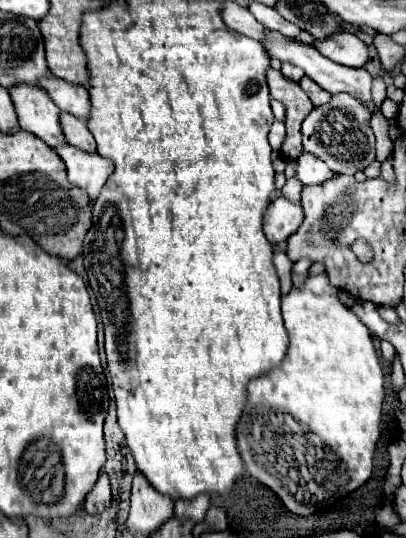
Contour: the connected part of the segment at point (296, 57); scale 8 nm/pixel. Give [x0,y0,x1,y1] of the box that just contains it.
[261,31,373,105]

